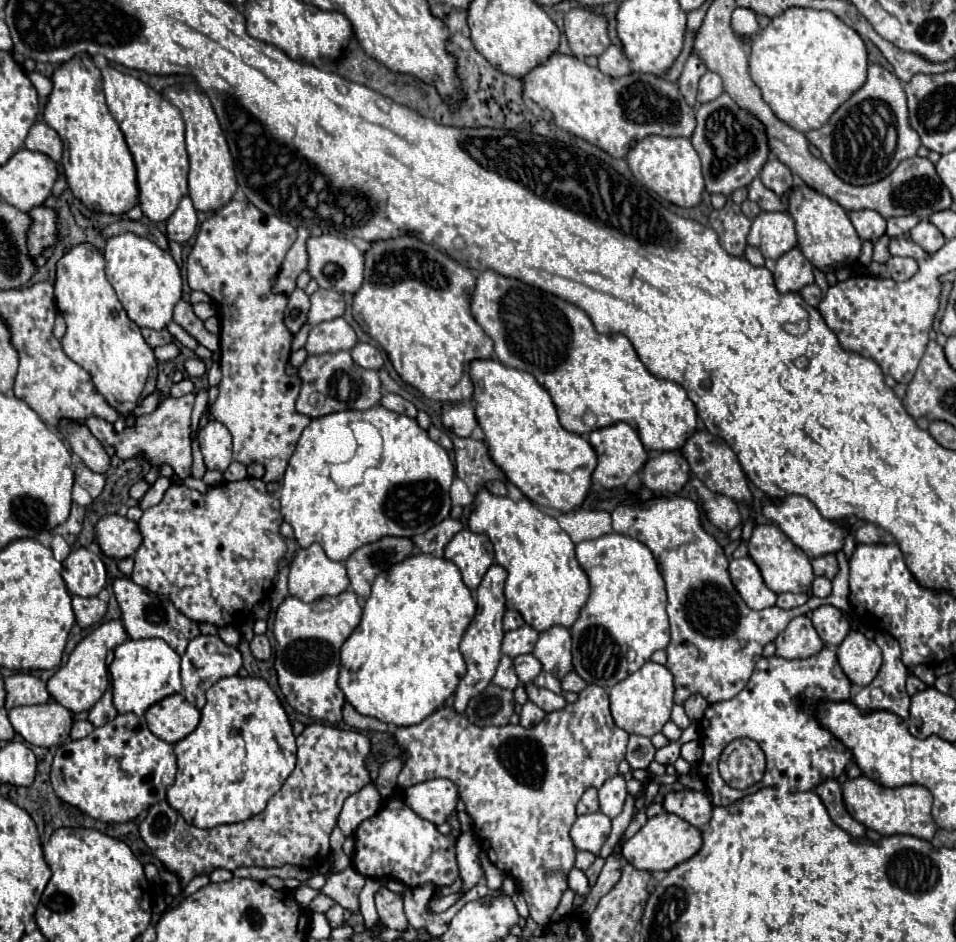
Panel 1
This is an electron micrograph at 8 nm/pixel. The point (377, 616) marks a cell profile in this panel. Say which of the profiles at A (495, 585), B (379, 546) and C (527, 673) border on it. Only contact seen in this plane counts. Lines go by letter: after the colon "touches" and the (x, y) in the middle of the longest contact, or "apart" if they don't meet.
A: touches (460, 642)
B: touches (387, 571)
C: apart

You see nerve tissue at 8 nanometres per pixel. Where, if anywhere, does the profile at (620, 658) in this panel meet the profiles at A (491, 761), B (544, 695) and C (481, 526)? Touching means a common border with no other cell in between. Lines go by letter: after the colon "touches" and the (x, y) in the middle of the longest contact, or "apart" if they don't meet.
A: touches (598, 685)
B: apart
C: touches (588, 585)

